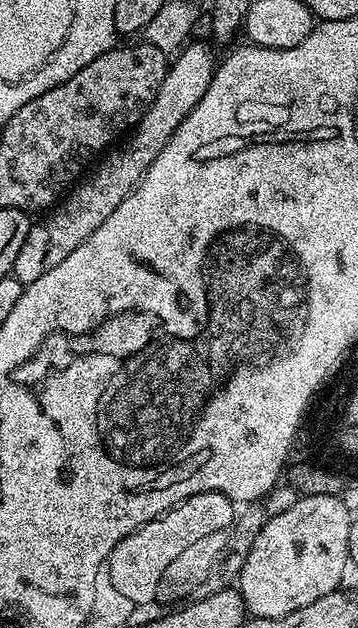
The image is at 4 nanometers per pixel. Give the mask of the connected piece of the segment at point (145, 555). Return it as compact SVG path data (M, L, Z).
M202 492L192 495L188 499L164 512L160 517L153 517L148 523L142 524L128 537L121 539L112 550L106 563L106 575L113 586L111 588L123 600L153 603L157 599L157 592L162 584L162 576L166 576L170 564L189 546L201 538L218 531L227 530L234 520L235 503L222 492Z

